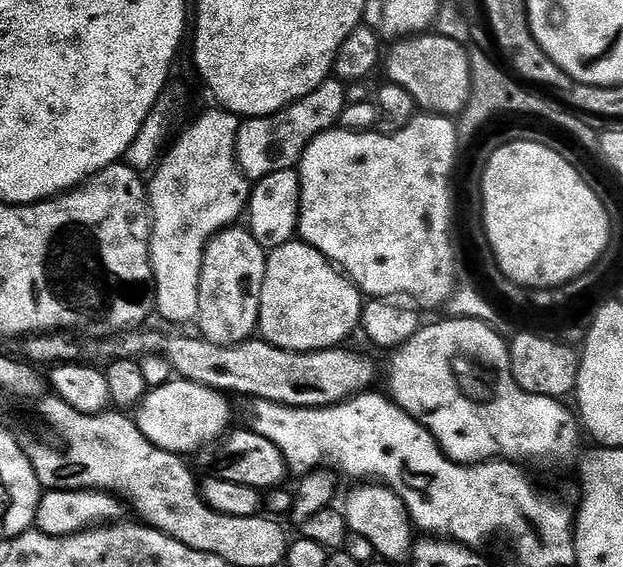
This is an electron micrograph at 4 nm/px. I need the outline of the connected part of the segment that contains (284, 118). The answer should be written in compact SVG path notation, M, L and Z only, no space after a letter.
M329 77L313 93L290 103L272 115L247 117L239 124L235 138L235 161L239 170L248 180L258 181L269 177L269 173L281 173L299 166L305 149L321 133L332 130L342 120L343 111L347 108L348 88L340 80Z

